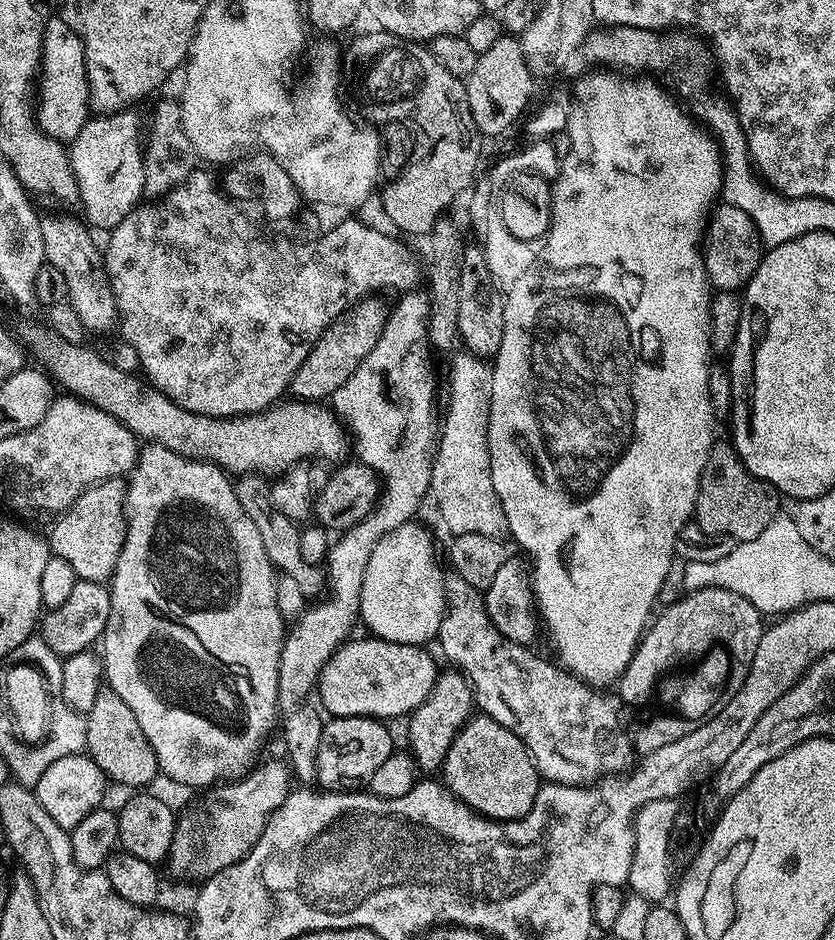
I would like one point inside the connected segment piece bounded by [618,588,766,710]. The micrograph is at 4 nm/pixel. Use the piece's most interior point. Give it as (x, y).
(715, 616)

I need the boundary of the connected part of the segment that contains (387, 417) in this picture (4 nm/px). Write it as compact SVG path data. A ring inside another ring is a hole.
M414 290L399 298L400 302L387 313L387 320L377 345L366 354L366 358L363 358L357 369L350 374L350 378L347 378L330 397L332 411L350 433L351 443L352 440L356 443L355 459L380 477L382 487L380 498L372 512L366 514L362 522L339 533L329 547L326 591L322 598L309 603L293 623L297 624L287 629L278 662L278 690L284 698L297 696L297 701L304 702L309 699L307 696L311 692L313 695L326 662L340 649L340 645L353 635L352 627L360 620L362 578L366 578L366 566L370 562L370 554L374 554L374 546L378 546L378 542L382 542L382 538L390 534L390 530L398 530L398 526L409 523L415 517L412 515L419 510L420 503L423 502L424 496L426 500L432 487L432 462L434 445L438 440L438 416L437 413L436 416L432 413L434 388L428 362L428 298L420 290Z

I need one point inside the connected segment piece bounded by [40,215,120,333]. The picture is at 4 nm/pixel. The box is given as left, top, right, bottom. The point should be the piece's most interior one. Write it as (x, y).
(68, 246)

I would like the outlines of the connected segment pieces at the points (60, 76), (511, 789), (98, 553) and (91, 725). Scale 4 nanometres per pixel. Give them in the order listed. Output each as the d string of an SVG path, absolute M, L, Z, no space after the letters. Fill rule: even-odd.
M49 15L44 21L36 120L47 136L54 138L59 144L68 146L74 138L78 138L78 134L82 134L82 126L86 126L88 119L90 119L90 105L84 47L78 34L74 34L74 30L66 26L63 15Z
M483 714L473 715L460 727L450 750L442 765L442 780L449 792L467 804L473 812L494 820L520 820L534 806L537 794L540 793L542 777L536 769L528 748L506 726L494 722Z
M123 479L100 480L92 484L65 512L60 513L50 536L51 555L72 567L77 580L104 582L111 577L126 538L128 520L124 517Z
M101 690L94 706L86 714L86 752L104 772L109 781L125 784L128 790L140 790L151 782L160 772L160 763L154 746L146 742L138 718L130 711L130 706L118 698L111 690Z

